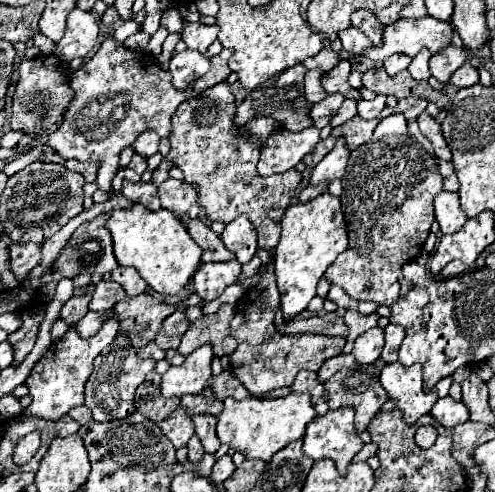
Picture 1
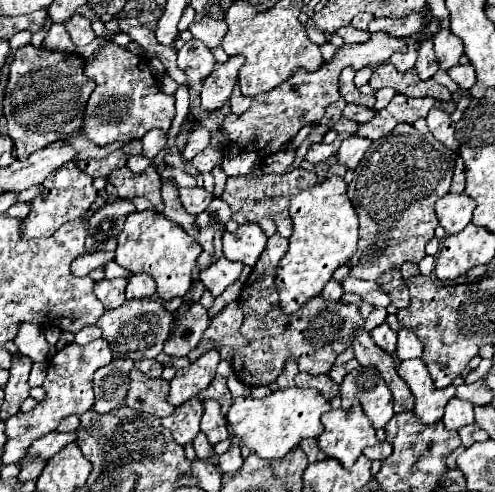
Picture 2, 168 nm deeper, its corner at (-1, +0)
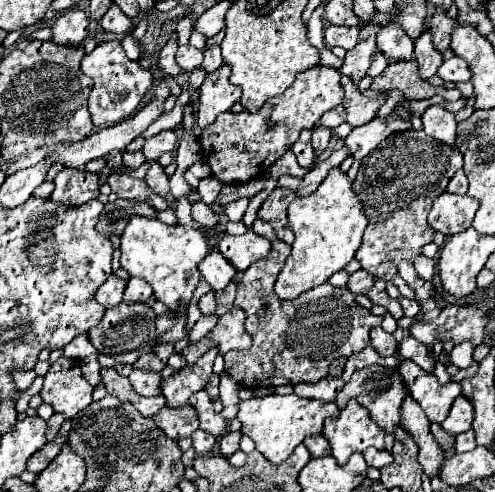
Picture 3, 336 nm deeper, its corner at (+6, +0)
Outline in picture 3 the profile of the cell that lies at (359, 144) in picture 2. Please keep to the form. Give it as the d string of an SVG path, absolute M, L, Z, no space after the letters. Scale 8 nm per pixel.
M399 113L397 115L387 115L387 117L377 117L361 127L355 127L349 137L345 139L345 147L351 149L351 155L355 159L363 159L369 151L373 151L377 147L377 143L381 143L383 139L387 139L393 133L401 133L401 131L409 131L411 129L411 121L403 119Z

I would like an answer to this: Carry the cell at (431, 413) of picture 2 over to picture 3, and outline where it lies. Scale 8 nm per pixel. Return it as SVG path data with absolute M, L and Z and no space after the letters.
M409 359L401 361L399 371L411 397L421 405L427 419L431 423L443 423L449 415L455 397L461 393L461 385L455 381L441 385L433 373L425 373Z

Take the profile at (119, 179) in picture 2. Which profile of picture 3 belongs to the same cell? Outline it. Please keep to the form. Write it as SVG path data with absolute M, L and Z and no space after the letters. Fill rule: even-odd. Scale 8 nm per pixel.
M113 173L107 183L111 185L113 193L117 193L117 197L121 199L135 199L135 201L149 201L151 197L151 205L159 207L159 209L167 209L169 207L169 201L155 195L153 191L149 193L149 187L143 179L133 179L131 175L123 175L123 173ZM165 203L165 205L161 205Z

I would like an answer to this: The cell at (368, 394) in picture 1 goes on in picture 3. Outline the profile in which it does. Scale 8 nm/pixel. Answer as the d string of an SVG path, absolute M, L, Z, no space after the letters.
M365 367L353 373L351 381L341 389L341 393L337 395L335 403L339 405L339 409L345 409L349 399L359 401L365 409L369 409L369 413L373 415L373 421L377 421L383 429L387 429L389 433L395 433L395 429L401 425L401 403L407 397L407 387L403 383L403 377L399 373L399 369L391 369L391 367Z

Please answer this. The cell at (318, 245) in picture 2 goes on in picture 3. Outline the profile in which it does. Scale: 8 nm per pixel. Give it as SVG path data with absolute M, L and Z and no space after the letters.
M339 167L329 171L315 193L309 197L297 197L287 211L295 243L291 245L291 255L287 257L283 271L279 273L275 293L281 299L297 299L301 293L325 283L355 257L369 219L353 191L353 181Z

